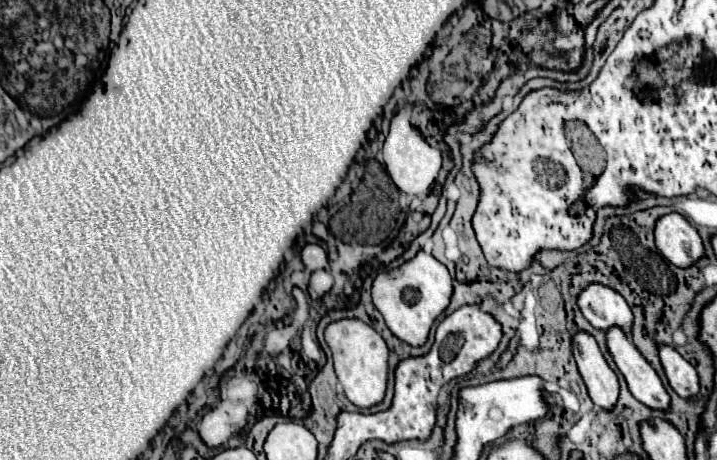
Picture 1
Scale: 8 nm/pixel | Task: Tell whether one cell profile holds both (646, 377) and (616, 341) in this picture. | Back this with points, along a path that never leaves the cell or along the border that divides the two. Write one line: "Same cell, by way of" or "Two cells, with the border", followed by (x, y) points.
Same cell, by way of (630, 361)

